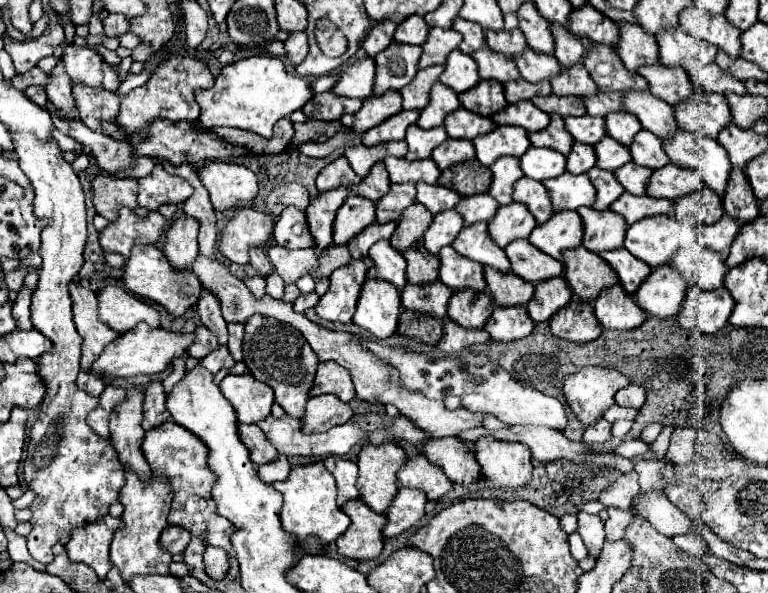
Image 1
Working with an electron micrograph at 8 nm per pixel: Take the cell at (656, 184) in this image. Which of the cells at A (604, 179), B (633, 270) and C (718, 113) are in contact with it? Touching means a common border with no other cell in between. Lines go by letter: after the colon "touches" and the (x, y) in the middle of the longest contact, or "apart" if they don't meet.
A: apart
B: apart
C: apart

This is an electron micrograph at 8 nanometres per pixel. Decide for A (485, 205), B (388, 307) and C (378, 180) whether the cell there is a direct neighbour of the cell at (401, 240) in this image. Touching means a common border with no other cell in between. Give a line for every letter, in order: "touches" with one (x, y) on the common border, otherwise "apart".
A: apart
B: apart
C: apart

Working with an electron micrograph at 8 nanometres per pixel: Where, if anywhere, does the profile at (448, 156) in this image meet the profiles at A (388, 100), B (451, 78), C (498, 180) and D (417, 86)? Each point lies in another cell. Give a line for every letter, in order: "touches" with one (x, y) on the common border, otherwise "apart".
A: apart
B: apart
C: apart
D: apart

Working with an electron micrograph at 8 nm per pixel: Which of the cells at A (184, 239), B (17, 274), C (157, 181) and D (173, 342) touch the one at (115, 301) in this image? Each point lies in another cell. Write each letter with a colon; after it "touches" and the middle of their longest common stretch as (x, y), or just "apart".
A: apart
B: apart
C: apart
D: touches (140, 323)

